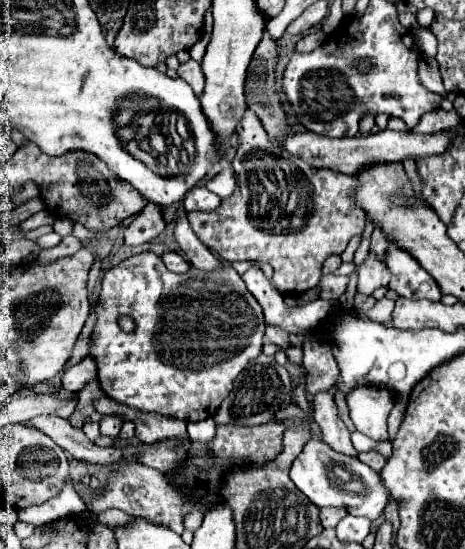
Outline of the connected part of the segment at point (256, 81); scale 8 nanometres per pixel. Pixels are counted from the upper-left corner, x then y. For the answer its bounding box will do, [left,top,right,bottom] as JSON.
[244,32,292,142]

